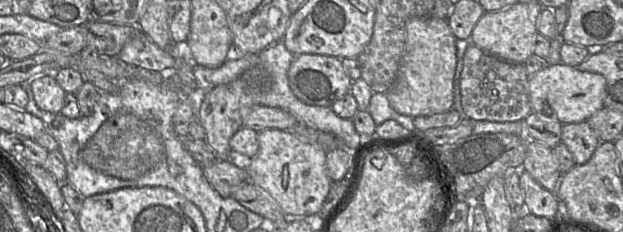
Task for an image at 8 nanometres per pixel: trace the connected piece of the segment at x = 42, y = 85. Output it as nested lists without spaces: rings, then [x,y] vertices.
[[[55,74],[39,75],[30,80],[37,106],[44,111],[58,114],[64,105],[66,92],[58,84]]]

